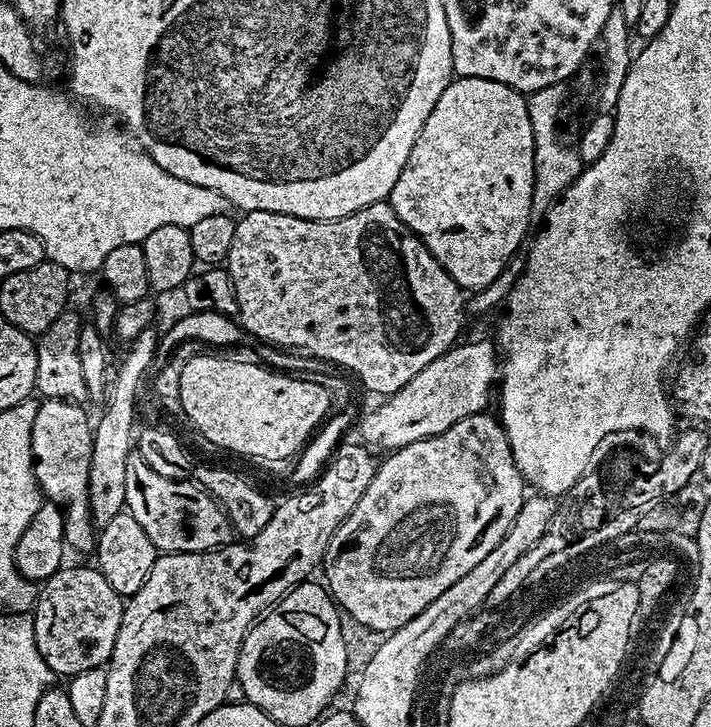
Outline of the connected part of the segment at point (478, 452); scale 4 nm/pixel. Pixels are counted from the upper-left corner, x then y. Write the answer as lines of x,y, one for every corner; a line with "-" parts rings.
482,411
473,416
467,416
462,418
462,422
454,422
450,430
442,430
442,434
434,434
430,438
387,453
383,457
384,460
379,461
370,486
366,486
366,494
358,498
358,506
354,506
354,510
330,538
322,565
322,573
324,572
325,576
323,579
326,581
326,587
332,599
345,613
348,611
362,627
369,628
372,632
387,634
406,626
406,622
422,614
422,610
426,610
426,606
430,606
430,602
434,602
434,598
438,598
442,590
450,590
450,586
454,586
458,578
470,574
470,570
474,570
474,566
478,566
478,562
482,562
482,558
486,558
486,554
490,554
490,550
494,550
494,546
498,546
502,538
506,538
506,530
510,530
514,518
518,518
518,510
526,499
526,491
524,492
526,481
514,462
514,454
510,450
510,442
504,433
504,425
495,415
488,415
487,411

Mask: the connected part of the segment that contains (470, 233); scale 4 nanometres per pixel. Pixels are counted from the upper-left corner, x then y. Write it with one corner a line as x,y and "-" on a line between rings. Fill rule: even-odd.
461,76
453,79
442,90
442,98
430,110
430,118
426,118
426,126
418,134
414,142
414,150
410,150
410,158
406,158
406,166
402,166
402,174
398,174
398,182
394,182
394,190
390,197
392,209
402,218
404,225
418,237
434,254
434,258
458,282
462,290
469,293
481,292
498,274
502,274
502,266
514,253
521,251
524,235
530,229
530,202
534,190
534,130
530,126
530,114
528,113
528,101
525,93
515,92
510,86
502,82
494,82
490,78
474,78
473,76

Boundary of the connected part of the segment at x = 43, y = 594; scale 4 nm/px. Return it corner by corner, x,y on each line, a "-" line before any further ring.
61,566
49,580
43,581
32,612
38,654
46,658
52,673
63,678
107,665
114,650
114,638
118,638
118,626
122,626
125,605
99,568
68,567

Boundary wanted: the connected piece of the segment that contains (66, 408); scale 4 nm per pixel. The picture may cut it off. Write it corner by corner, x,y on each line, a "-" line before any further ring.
43,399
31,430
31,452
36,482
41,493
61,505
64,514
63,534
69,549
91,553
95,549
96,528
88,508
88,480
92,424
83,405
75,401

